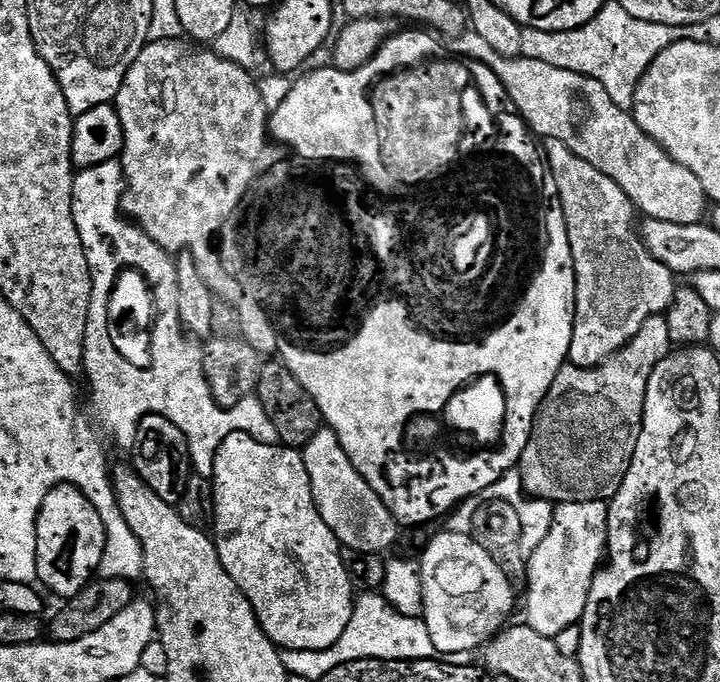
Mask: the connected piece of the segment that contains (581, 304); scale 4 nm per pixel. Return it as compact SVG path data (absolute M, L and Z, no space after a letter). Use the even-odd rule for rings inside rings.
M544 140L542 155L548 165L548 175L556 183L570 250L574 254L576 317L568 363L593 368L629 344L634 334L642 330L646 318L667 313L678 280L645 246L638 231L638 213L618 182L578 158L566 142Z

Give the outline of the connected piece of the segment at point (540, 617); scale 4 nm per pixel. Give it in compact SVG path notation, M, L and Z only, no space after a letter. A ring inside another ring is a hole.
M595 500L594 502L570 502L569 504L555 505L552 513L552 525L550 526L550 534L546 534L546 542L542 542L542 546L538 546L538 550L534 550L534 554L527 557L526 563L528 565L528 583L526 585L526 593L528 597L524 600L524 616L529 628L538 630L538 634L543 636L551 636L553 638L560 638L567 628L575 629L579 625L580 620L584 617L586 610L586 598L590 594L590 586L592 580L596 577L597 572L601 571L602 561L606 556L606 549L608 547L608 504L603 500Z

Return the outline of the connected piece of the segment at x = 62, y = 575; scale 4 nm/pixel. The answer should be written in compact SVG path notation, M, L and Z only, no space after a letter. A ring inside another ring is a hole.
M60 484L46 494L37 520L37 581L44 583L56 596L76 596L97 575L103 546L108 542L104 523L73 484Z

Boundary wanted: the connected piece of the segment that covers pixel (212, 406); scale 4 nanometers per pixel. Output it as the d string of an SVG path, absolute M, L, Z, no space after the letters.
M119 159L102 162L102 166L79 169L79 171L75 173L72 182L72 213L74 214L74 222L75 225L78 226L78 234L82 238L82 246L86 250L88 264L92 268L92 301L90 302L90 310L88 311L86 342L84 343L84 366L82 372L85 377L88 375L88 388L92 391L92 402L96 406L96 412L100 415L101 422L112 431L113 438L124 447L124 450L128 450L131 449L132 444L136 440L136 431L144 416L170 418L170 422L174 422L174 426L178 426L178 430L182 430L182 434L188 440L188 449L190 450L193 469L210 468L214 470L214 458L218 454L218 446L222 446L222 442L225 438L235 432L245 432L267 444L277 443L278 430L274 430L274 426L270 422L270 418L266 414L262 402L257 400L255 395L247 396L238 406L223 408L222 406L218 406L214 394L210 394L207 391L202 394L202 361L204 359L204 349L193 337L182 331L180 315L178 314L178 274L176 273L176 261L173 253L167 252L162 246L158 246L158 242L154 242L154 238L150 238L140 229L138 224L133 224L131 220L125 217L122 211L122 201L124 199L123 187L124 165Z

